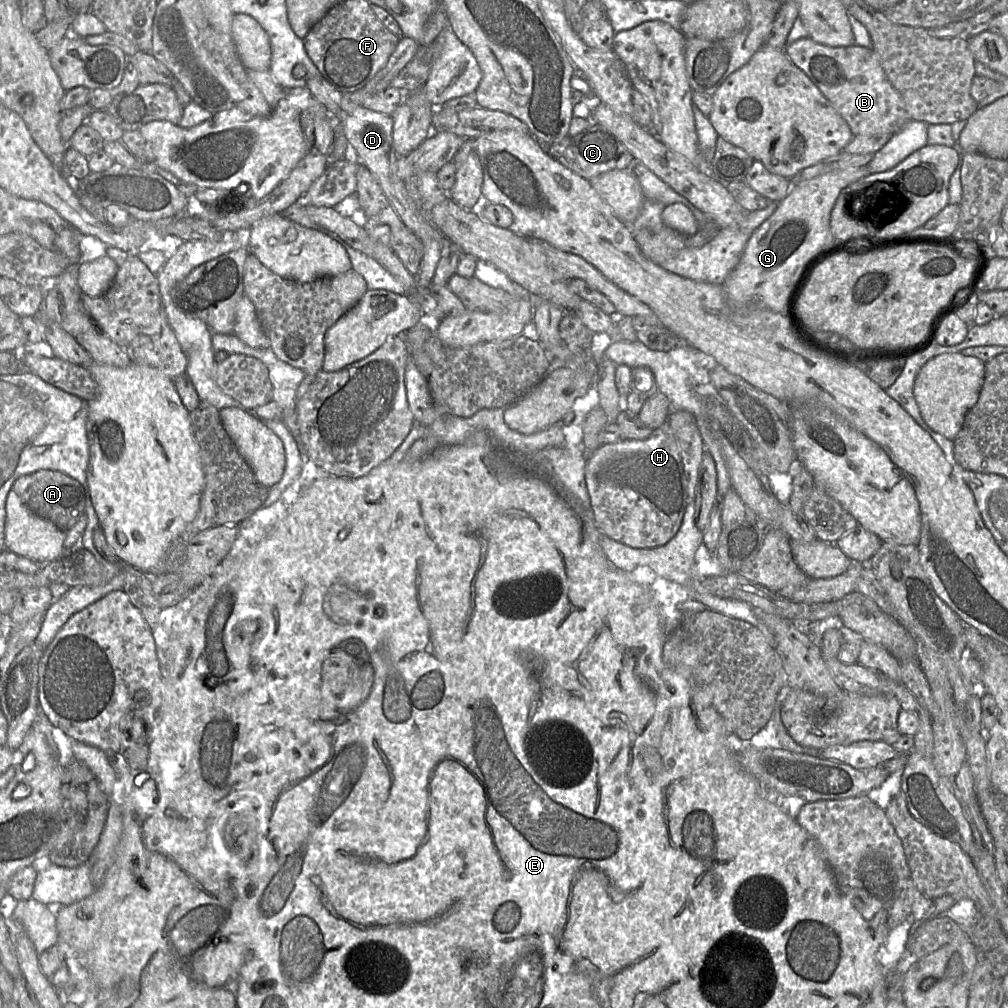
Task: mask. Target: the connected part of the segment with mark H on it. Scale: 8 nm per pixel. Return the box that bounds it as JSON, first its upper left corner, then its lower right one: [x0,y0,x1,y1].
[585,421,688,548]

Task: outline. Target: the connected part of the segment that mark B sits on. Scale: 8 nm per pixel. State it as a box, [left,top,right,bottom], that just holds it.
[785,36,912,136]

